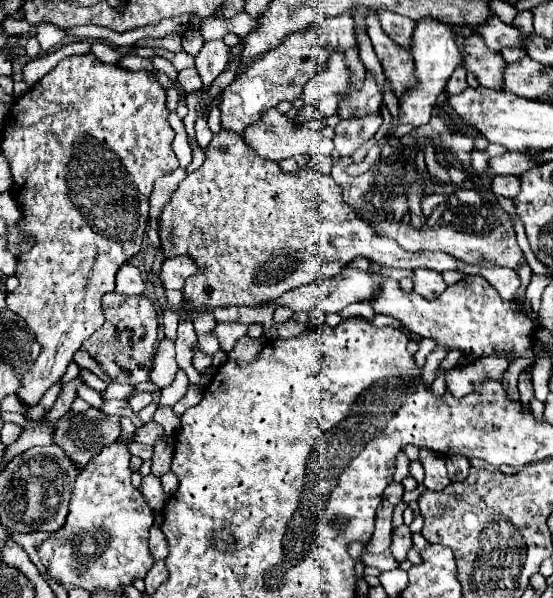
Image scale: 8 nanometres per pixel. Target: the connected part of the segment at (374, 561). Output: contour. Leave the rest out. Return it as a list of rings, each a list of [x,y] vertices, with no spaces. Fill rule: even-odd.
[[[390,550],[379,554],[364,553],[362,555],[362,561],[365,566],[376,567],[381,571],[389,571],[399,567],[399,563],[394,559]]]

